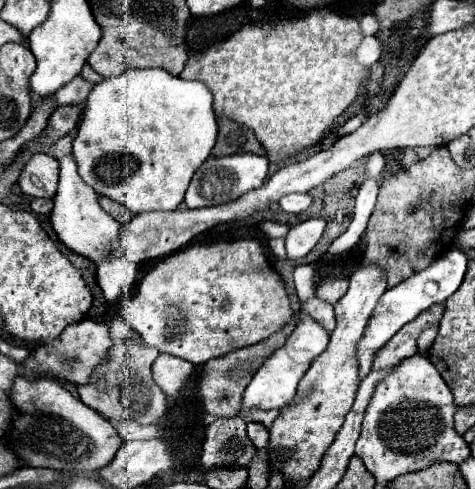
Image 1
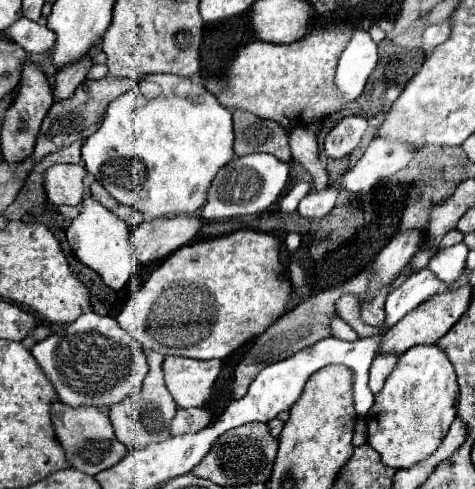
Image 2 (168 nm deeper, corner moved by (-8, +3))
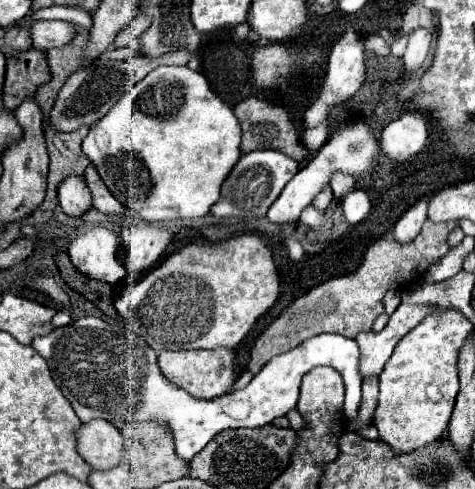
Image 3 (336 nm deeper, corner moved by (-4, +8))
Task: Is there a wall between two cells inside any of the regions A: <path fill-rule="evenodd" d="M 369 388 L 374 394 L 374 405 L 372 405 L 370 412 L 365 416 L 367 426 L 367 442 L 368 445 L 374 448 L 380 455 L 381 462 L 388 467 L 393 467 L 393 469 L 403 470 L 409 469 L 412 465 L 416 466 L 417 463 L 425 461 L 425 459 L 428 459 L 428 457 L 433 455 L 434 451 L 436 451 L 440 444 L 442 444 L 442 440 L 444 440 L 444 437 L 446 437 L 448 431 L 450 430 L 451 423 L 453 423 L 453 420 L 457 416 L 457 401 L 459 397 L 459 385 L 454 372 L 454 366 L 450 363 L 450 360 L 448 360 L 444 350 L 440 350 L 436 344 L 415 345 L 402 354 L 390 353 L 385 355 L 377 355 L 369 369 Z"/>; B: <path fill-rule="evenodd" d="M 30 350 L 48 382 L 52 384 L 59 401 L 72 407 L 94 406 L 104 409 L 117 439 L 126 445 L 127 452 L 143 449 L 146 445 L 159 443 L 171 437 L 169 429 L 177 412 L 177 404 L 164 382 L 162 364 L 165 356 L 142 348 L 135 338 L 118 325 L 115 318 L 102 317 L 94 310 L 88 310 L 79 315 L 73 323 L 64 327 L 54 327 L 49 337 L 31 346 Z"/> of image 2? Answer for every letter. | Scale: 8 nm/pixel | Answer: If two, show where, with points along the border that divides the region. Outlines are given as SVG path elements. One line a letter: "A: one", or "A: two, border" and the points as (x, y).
A: two, border (400, 354), (397, 363), (385, 378), (381, 388), (374, 394)
B: two, border (143, 348), (148, 368), (140, 392), (137, 395), (126, 396), (105, 410)

